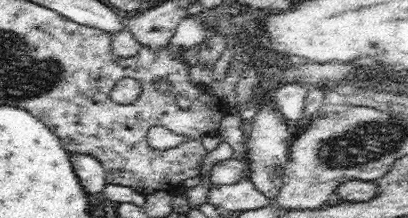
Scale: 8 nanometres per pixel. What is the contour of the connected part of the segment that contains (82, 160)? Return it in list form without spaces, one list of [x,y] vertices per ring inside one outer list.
[[[70,154],[70,160],[87,193],[93,196],[104,191],[108,184],[106,171],[97,158],[89,154]]]

